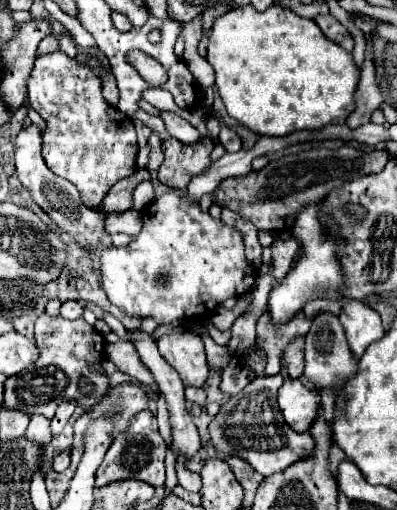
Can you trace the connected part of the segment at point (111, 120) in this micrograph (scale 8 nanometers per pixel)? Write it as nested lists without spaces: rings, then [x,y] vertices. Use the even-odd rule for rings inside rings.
[[[62,50],[52,54],[38,54],[28,78],[28,102],[46,122],[46,130],[42,134],[42,156],[46,166],[78,188],[84,206],[98,208],[102,198],[118,180],[136,172],[138,142],[134,124],[124,122],[126,116],[120,114],[120,110],[116,110],[114,106],[106,104],[106,100],[102,98],[102,82],[98,74],[86,64],[68,58]]]

